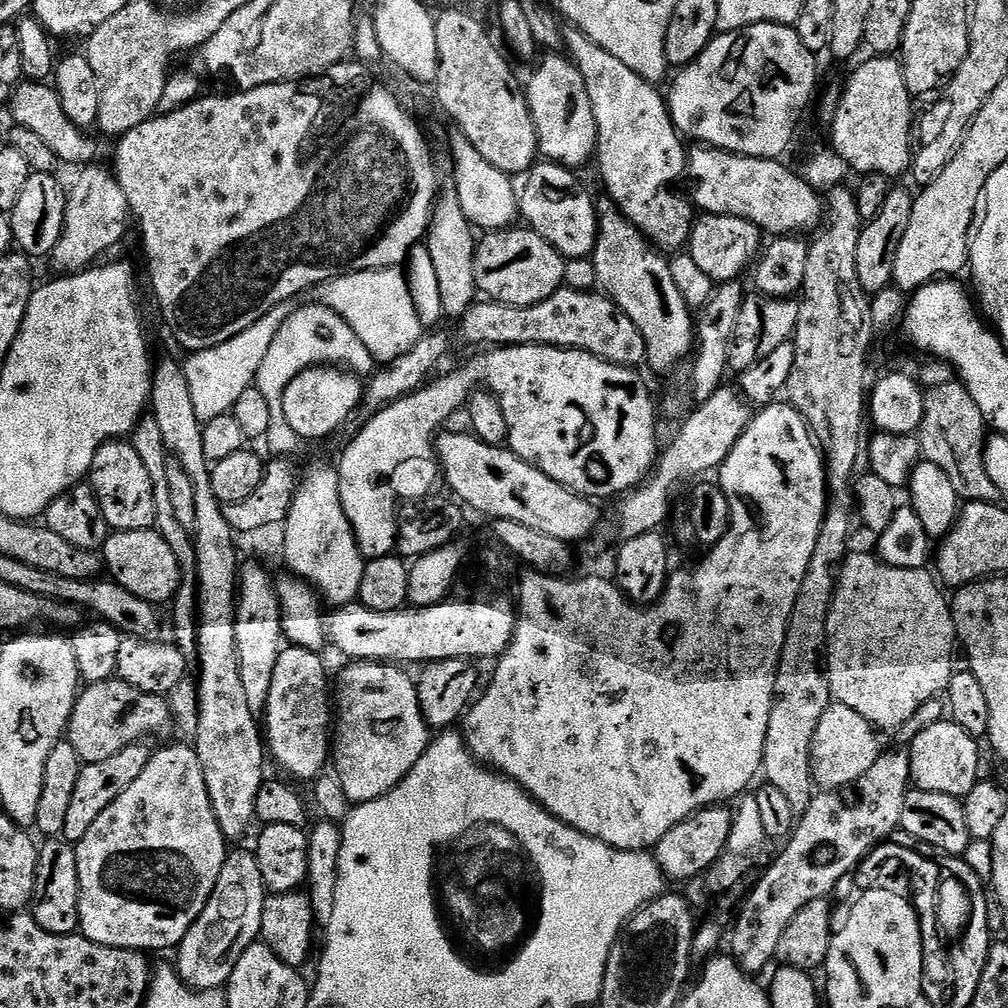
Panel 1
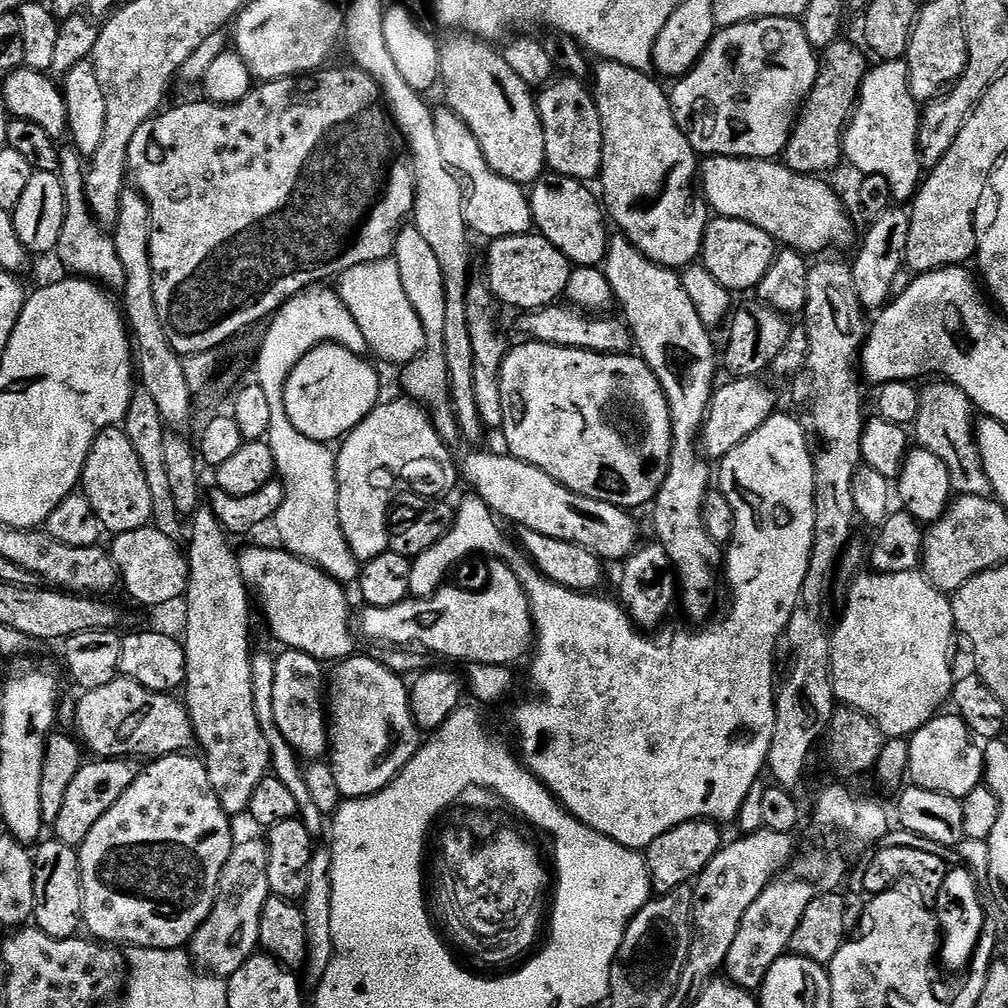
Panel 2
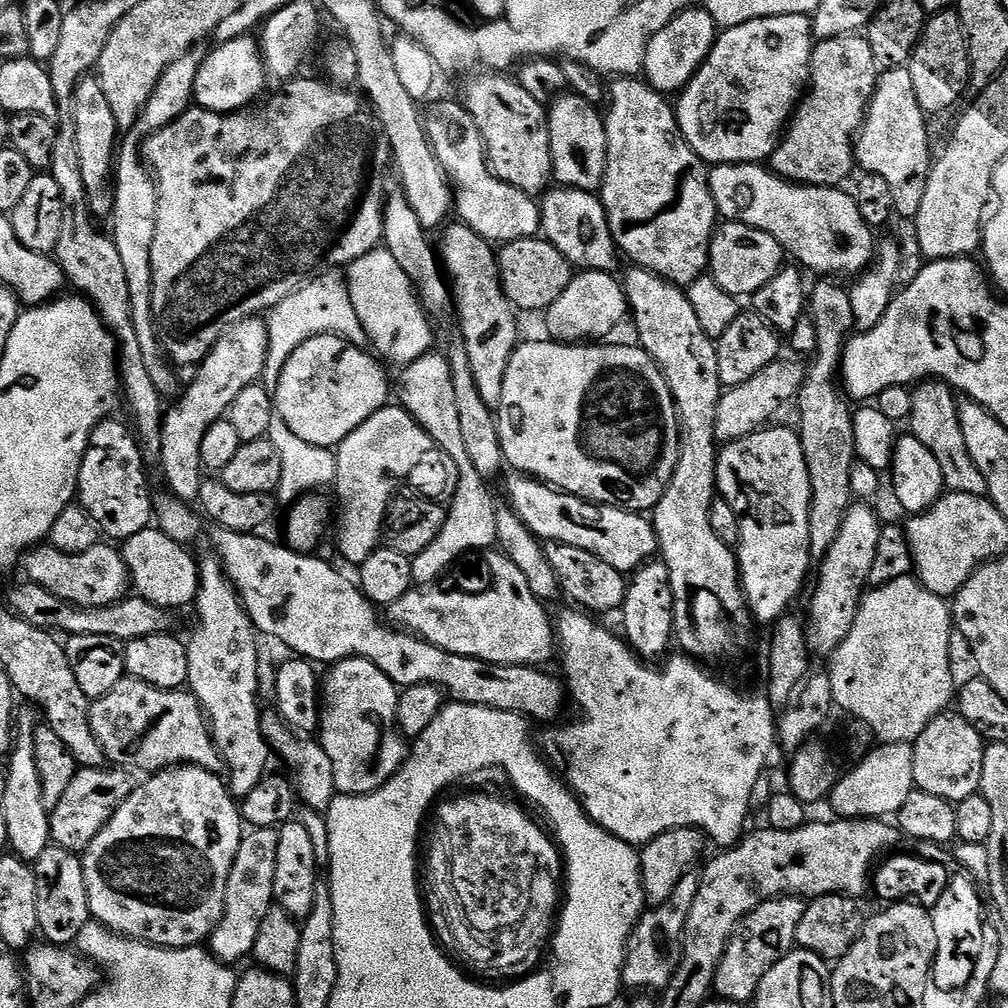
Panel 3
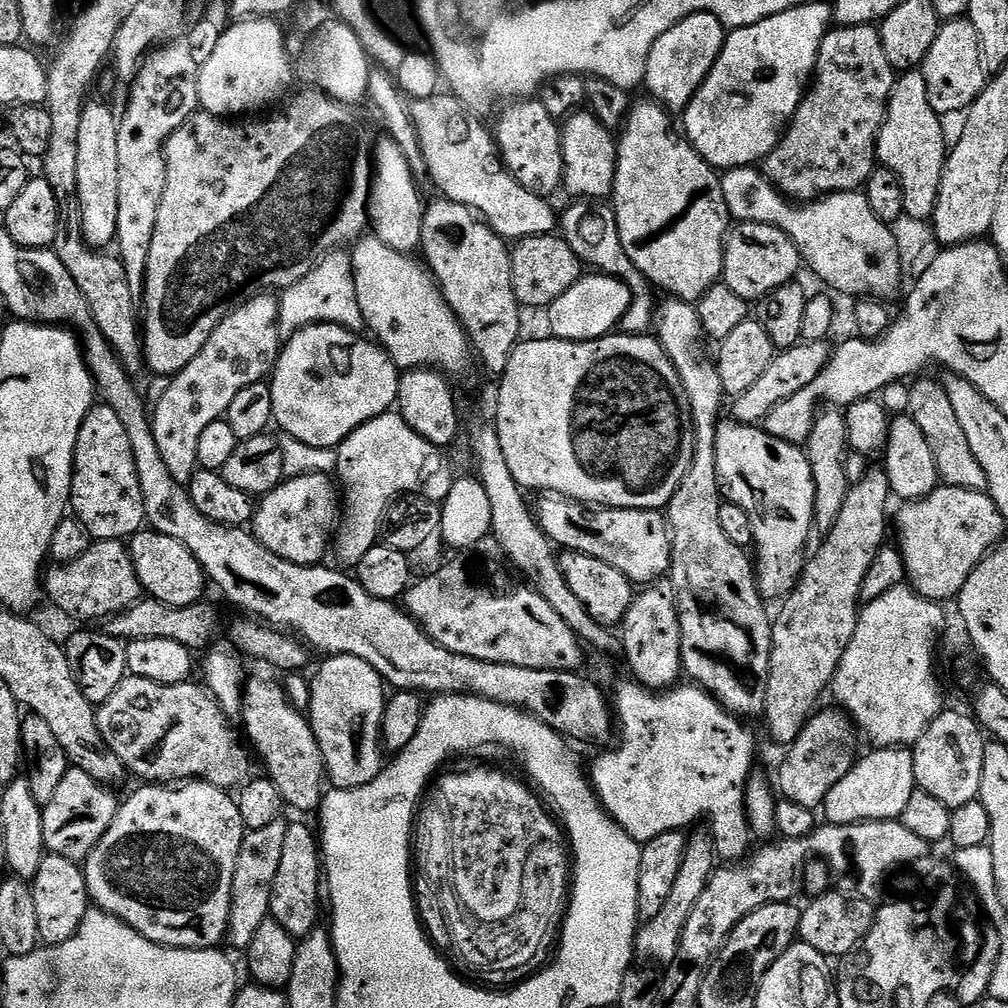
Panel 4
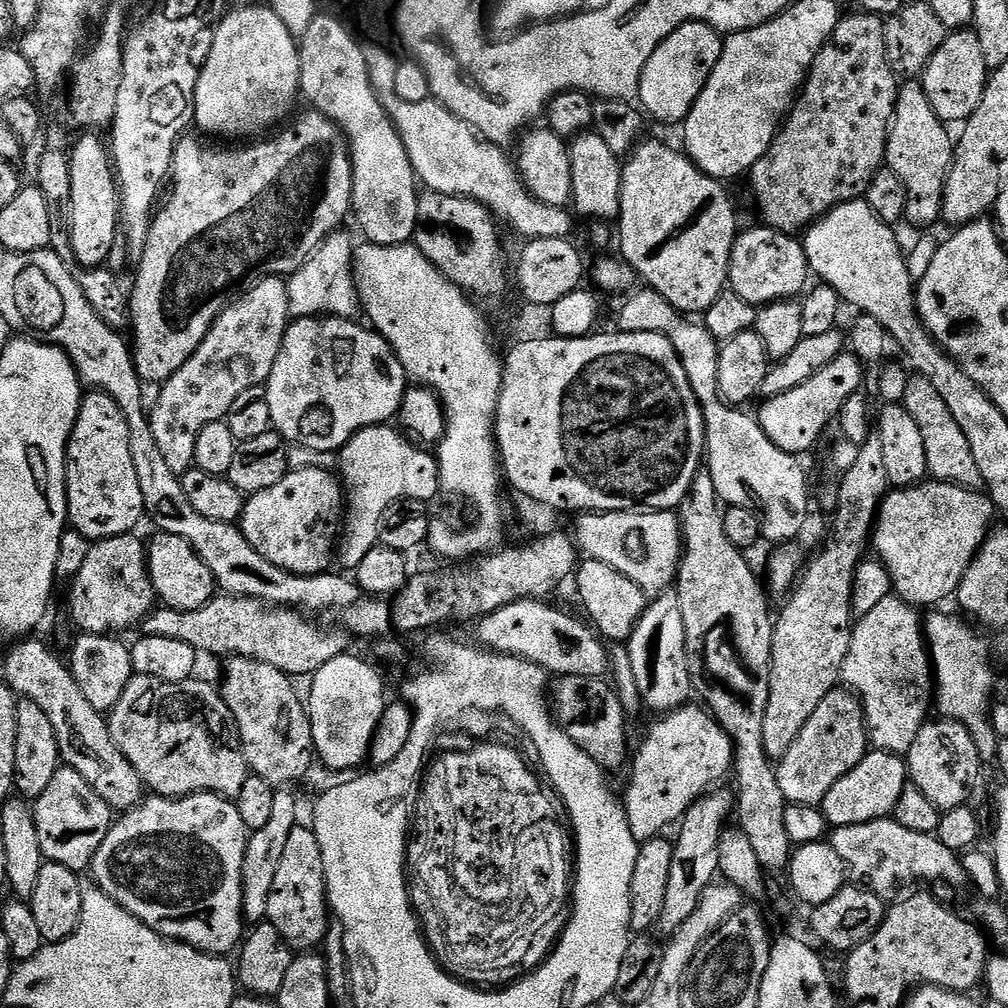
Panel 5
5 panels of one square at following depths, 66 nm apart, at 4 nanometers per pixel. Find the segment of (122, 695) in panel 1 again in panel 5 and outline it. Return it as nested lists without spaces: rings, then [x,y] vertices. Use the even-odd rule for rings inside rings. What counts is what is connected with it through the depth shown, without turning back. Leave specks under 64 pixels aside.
[[[135,675],[118,706],[107,713],[108,729],[114,742],[118,742],[118,748],[126,754],[129,762],[143,777],[145,785],[155,795],[179,798],[199,792],[215,792],[218,796],[235,798],[248,781],[250,769],[235,716],[221,696],[221,689],[200,679],[183,680],[181,684],[156,682],[150,686],[148,677]],[[134,692],[144,693],[132,704]]]

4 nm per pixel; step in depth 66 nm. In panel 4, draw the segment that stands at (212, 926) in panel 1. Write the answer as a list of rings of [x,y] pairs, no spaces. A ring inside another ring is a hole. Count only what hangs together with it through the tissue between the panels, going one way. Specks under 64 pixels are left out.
[[[281,818],[262,826],[259,830],[247,831],[244,835],[238,866],[235,868],[227,935],[229,942],[231,941],[240,950],[248,948],[255,931],[271,915],[270,895],[273,893],[274,878],[277,877],[282,862],[283,843],[286,842],[288,825],[289,823]]]

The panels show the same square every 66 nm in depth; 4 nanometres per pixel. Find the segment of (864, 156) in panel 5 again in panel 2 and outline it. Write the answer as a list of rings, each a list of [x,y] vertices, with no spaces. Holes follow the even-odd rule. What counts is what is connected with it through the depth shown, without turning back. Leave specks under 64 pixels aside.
[[[840,38],[829,48],[823,49],[816,81],[804,98],[796,117],[796,126],[782,153],[783,163],[792,172],[819,177],[824,174],[820,172],[828,172],[842,164],[842,135],[846,118],[851,117],[854,111],[854,98],[859,97],[864,76],[870,67],[865,49],[859,43],[856,44]]]

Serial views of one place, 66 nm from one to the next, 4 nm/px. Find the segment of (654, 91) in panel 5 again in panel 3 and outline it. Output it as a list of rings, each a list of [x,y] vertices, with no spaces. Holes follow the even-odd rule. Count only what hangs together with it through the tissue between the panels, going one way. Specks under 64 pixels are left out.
[[[688,8],[679,12],[663,30],[654,34],[654,38],[648,43],[643,70],[647,83],[657,92],[679,93],[696,77],[696,71],[706,62],[710,50],[716,45],[717,35],[716,19],[705,8]]]

